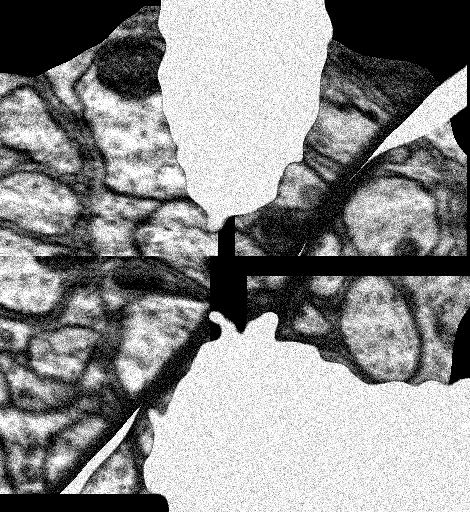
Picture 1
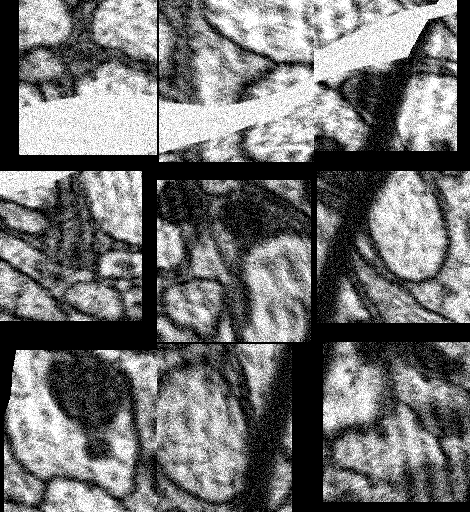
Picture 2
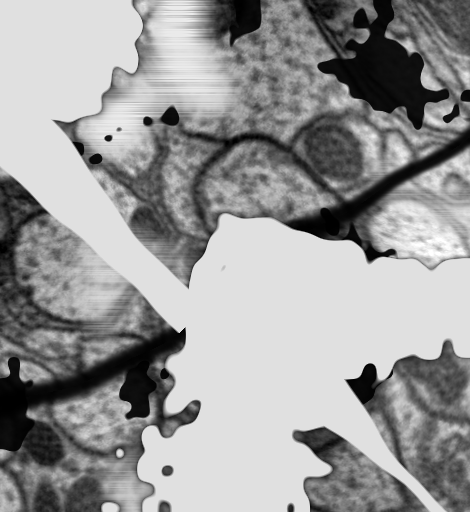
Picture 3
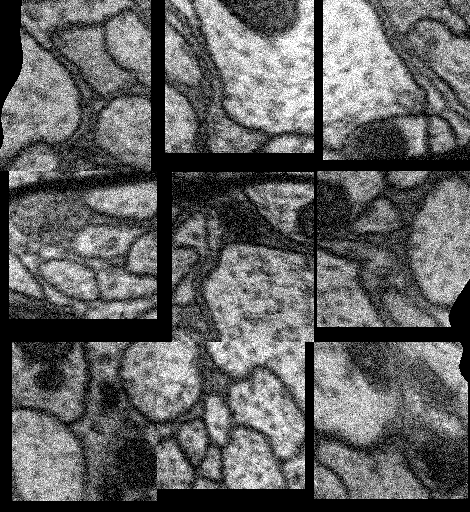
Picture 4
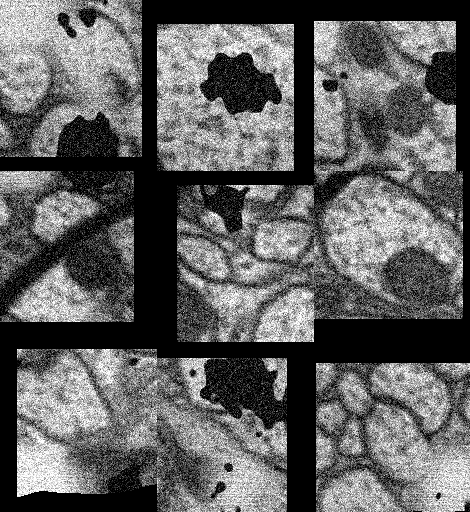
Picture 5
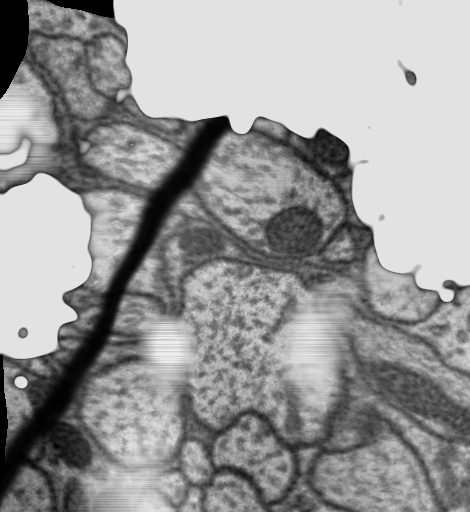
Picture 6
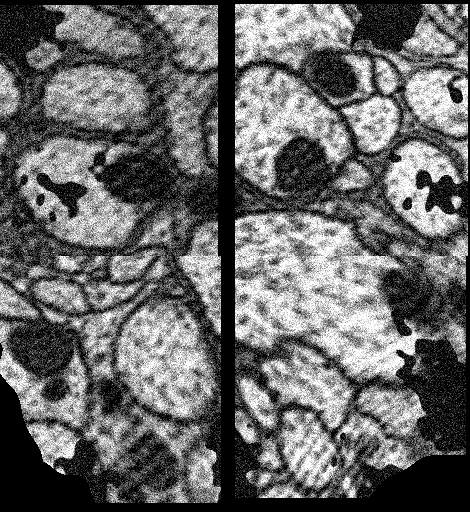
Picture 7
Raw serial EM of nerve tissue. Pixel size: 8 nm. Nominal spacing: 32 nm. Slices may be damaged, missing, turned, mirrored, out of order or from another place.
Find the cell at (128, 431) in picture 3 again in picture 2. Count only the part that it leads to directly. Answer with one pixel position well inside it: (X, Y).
(203, 441)

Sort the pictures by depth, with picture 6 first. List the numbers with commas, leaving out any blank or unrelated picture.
6, 3, 5, 1, 2, 7, 4

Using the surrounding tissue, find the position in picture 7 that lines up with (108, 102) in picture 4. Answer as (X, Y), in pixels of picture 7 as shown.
(50, 76)

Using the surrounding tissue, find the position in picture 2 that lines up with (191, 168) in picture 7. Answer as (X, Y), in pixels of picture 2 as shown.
(217, 187)

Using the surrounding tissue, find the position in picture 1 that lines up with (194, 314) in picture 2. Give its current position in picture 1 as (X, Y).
(61, 366)

